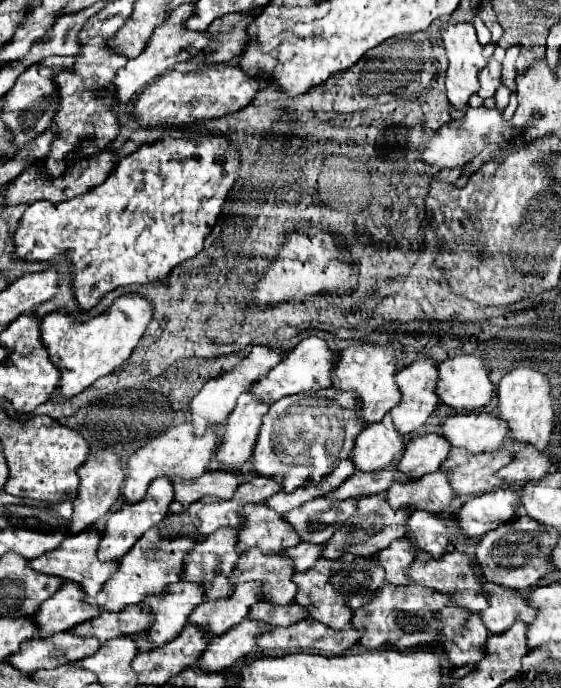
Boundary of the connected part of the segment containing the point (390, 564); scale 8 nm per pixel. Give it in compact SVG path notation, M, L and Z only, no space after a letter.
M401 537L393 541L387 549L379 551L375 559L383 565L387 573L387 583L391 585L409 585L411 579L405 573L413 563L413 557L419 553L419 547L411 537Z

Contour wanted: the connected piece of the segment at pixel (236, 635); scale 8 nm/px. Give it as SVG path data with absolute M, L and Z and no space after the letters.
M253 619L241 621L241 625L235 625L233 629L229 629L229 633L223 633L221 637L215 637L213 643L209 643L209 649L205 649L199 663L201 669L227 671L237 661L259 649L257 645L259 635L261 631L257 621Z

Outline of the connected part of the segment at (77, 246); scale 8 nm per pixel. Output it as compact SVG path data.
M187 133L179 139L167 135L155 143L145 143L135 153L123 157L105 183L87 193L57 205L51 201L31 203L15 233L15 257L49 261L65 249L73 263L73 295L83 309L91 309L107 291L165 279L175 265L195 257L221 215L225 199L239 177L239 167L239 153L233 147L231 137L219 133Z

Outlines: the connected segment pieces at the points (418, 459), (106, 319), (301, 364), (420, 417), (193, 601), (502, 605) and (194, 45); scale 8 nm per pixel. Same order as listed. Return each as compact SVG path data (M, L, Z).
M425 433L409 439L405 455L399 459L397 469L407 473L411 479L423 477L425 473L437 471L449 455L451 443L439 433Z
M125 293L117 297L105 313L91 317L83 323L75 321L73 315L69 315L65 309L47 313L41 319L41 341L43 345L47 345L51 361L59 369L61 367L67 369L61 371L61 383L59 383L61 395L69 399L87 389L89 385L93 385L95 379L121 367L129 359L139 339L143 337L147 325L151 323L151 317L153 317L153 303L137 293Z
M309 335L307 339L303 339L301 343L297 343L285 357L285 361L281 361L281 365L275 365L267 377L261 377L255 385L251 385L251 393L259 399L259 401L271 401L275 403L277 399L285 397L285 395L293 395L293 393L303 393L309 389L325 389L331 387L331 371L335 367L335 353L329 349L327 341L317 337L317 335Z
M429 357L413 361L397 373L395 381L401 387L403 397L399 405L389 411L389 415L395 427L403 435L409 435L421 429L421 425L425 425L429 415L439 405L437 363Z
M179 581L169 585L165 593L159 593L157 597L149 597L149 601L143 601L155 615L155 623L149 629L149 641L153 641L155 647L165 645L165 641L171 641L181 633L181 629L187 625L189 615L193 609L205 601L205 585Z
M485 583L483 593L489 599L489 607L481 615L491 633L507 631L517 619L533 623L537 617L537 609L533 609L529 601L515 589L497 583Z
M185 3L185 5L179 5L177 9L173 9L169 15L169 21L161 29L155 29L155 33L149 39L149 45L143 49L143 53L129 59L127 65L117 71L113 85L117 85L117 97L121 103L129 101L133 93L139 93L145 85L153 83L159 75L165 73L165 69L173 69L175 63L189 59L191 55L197 55L199 51L209 47L209 43L211 43L209 31L189 31L185 27L185 21L189 21L189 17L193 17L195 11L197 11L195 3Z

